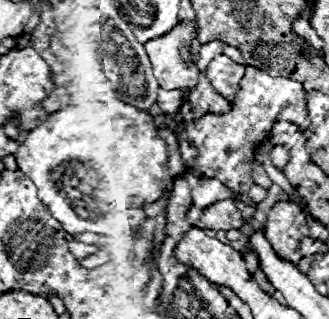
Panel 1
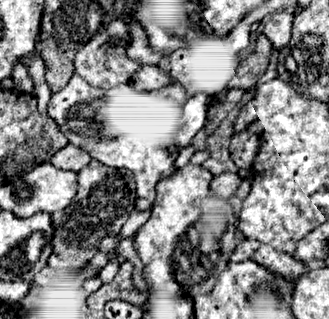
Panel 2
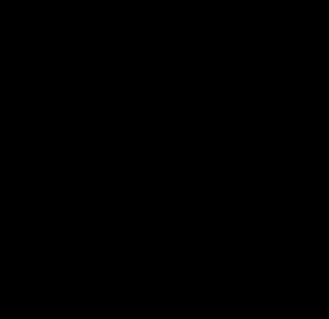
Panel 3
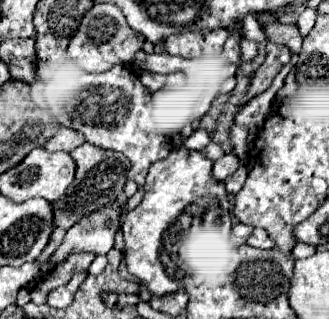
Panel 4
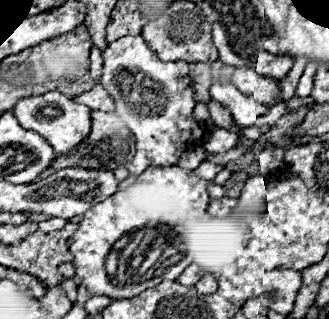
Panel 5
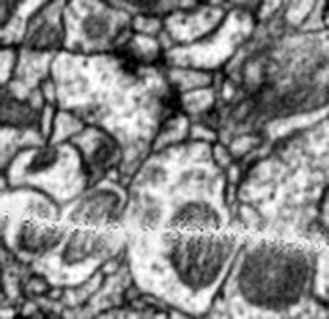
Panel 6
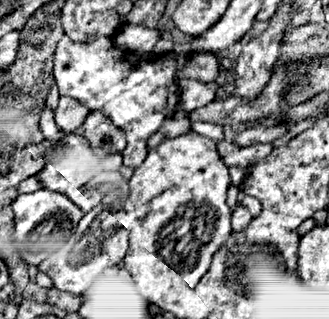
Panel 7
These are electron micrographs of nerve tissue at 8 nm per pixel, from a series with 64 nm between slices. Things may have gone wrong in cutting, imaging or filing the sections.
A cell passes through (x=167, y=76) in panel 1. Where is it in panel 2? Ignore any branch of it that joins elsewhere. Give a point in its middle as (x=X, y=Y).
(x=47, y=189)

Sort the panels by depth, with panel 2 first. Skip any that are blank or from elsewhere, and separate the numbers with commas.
2, 4, 5, 6, 7, 1

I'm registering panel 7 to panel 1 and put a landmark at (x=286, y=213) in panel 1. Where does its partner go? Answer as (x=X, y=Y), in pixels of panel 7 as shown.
(x=189, y=11)

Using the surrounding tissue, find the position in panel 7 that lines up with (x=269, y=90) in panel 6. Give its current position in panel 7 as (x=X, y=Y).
(x=268, y=84)

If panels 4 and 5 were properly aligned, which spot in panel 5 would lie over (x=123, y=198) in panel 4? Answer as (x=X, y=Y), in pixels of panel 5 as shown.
(x=110, y=181)

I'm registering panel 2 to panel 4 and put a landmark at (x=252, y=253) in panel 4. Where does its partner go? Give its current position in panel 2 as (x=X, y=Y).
(x=261, y=265)

